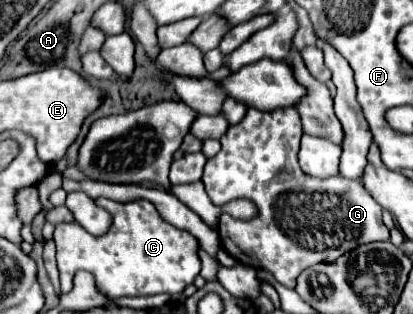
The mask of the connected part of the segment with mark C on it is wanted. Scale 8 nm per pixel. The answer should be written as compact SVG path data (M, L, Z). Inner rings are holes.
M105 197L95 199L101 207L105 207L113 215L113 225L103 237L93 237L87 233L81 225L77 223L59 223L53 235L53 241L57 245L57 267L59 267L59 277L61 277L61 293L71 291L73 287L73 275L77 271L89 271L95 275L97 287L107 295L107 297L139 297L139 295L155 295L155 293L181 293L201 271L201 261L199 261L199 241L183 229L173 227L171 223L163 221L161 215L157 213L155 205L145 199L129 201L129 203L117 203Z

